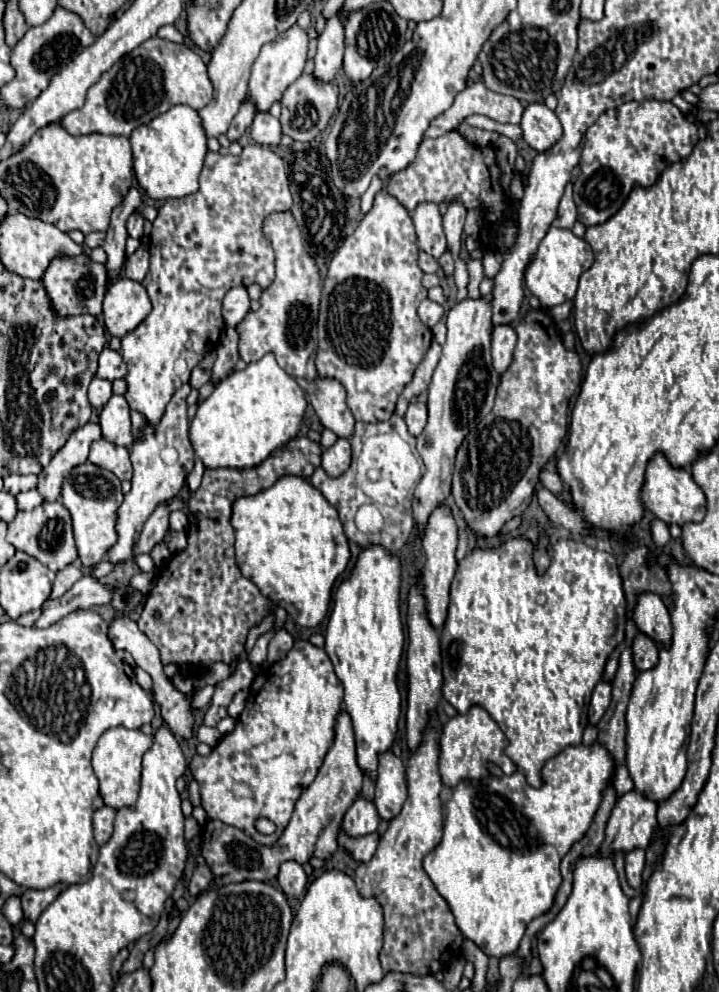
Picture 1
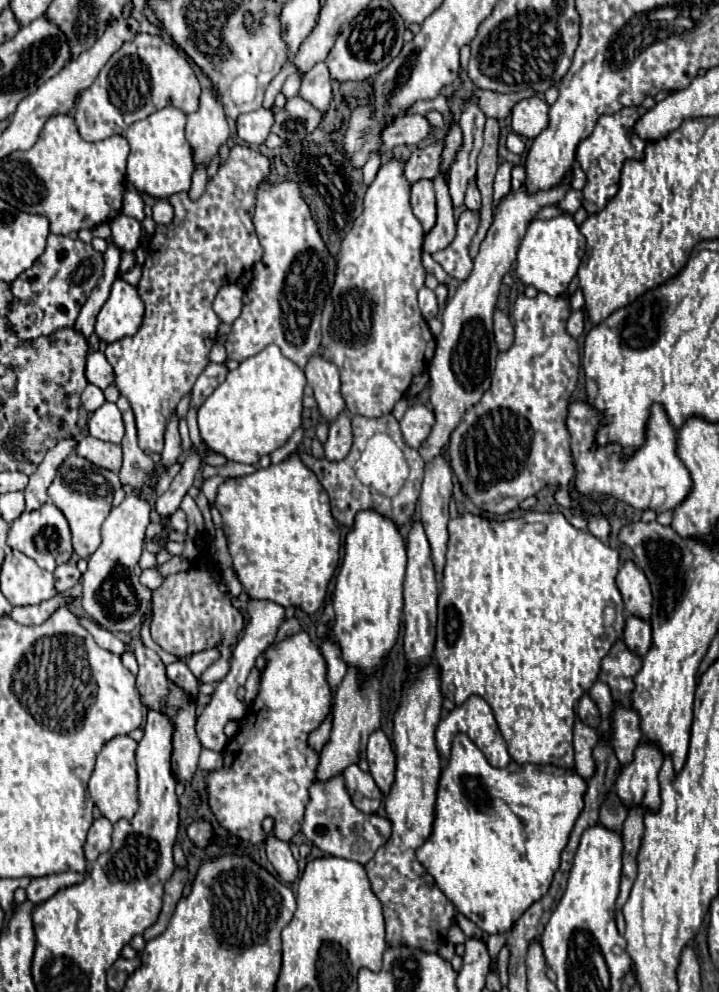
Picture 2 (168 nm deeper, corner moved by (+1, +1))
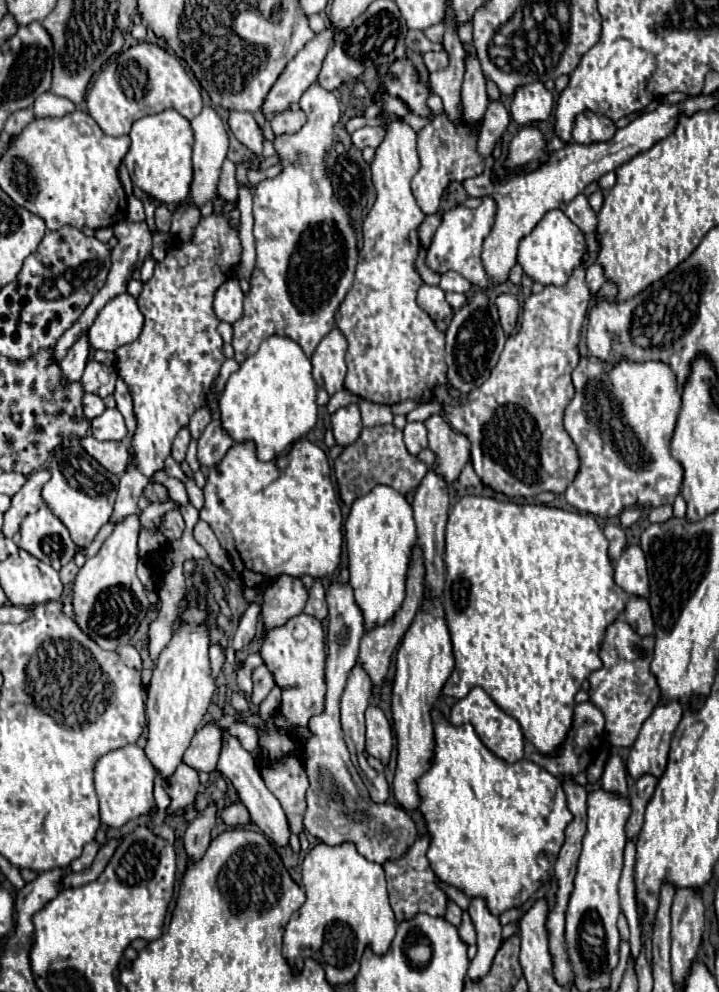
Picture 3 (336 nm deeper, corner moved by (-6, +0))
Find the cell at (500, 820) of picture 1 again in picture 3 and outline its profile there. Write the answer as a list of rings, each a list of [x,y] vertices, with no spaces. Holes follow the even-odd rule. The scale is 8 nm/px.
[[[433,710],[433,722],[435,722],[435,758],[433,758],[433,766],[429,768],[429,772],[419,780],[419,794],[421,794],[421,808],[419,810],[425,818],[427,830],[431,832],[431,846],[427,850],[427,860],[431,864],[431,870],[439,876],[441,882],[455,886],[457,890],[461,890],[469,898],[483,898],[487,902],[487,910],[491,910],[491,914],[495,914],[495,916],[501,916],[503,912],[525,904],[531,894],[535,894],[543,884],[547,884],[551,880],[551,874],[555,868],[555,858],[559,856],[559,850],[565,840],[565,828],[573,820],[573,814],[567,808],[563,784],[559,778],[555,778],[543,766],[539,766],[531,760],[519,760],[515,764],[505,764],[491,750],[485,748],[485,744],[479,740],[479,736],[471,724],[453,726],[447,720],[443,720],[437,710]]]

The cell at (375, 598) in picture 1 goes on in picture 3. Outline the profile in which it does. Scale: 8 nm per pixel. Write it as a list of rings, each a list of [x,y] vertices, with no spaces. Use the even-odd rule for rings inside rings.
[[[375,486],[369,494],[357,498],[351,506],[349,518],[345,522],[345,540],[347,540],[347,554],[349,554],[349,586],[355,594],[355,604],[363,610],[363,626],[371,630],[371,626],[379,626],[379,622],[387,622],[399,606],[403,606],[403,594],[407,590],[407,566],[411,564],[411,550],[417,544],[415,536],[415,522],[411,504],[395,492],[391,486]]]

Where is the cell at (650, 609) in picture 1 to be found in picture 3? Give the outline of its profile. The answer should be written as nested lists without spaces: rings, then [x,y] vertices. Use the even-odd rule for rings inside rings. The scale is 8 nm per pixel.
[[[627,546],[615,564],[615,584],[629,596],[649,598],[649,580],[645,556],[639,546]]]

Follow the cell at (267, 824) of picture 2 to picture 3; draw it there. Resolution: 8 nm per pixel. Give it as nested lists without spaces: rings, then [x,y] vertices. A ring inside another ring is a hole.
[[[225,734],[223,750],[221,750],[221,758],[219,758],[217,770],[233,782],[233,786],[235,786],[235,790],[237,790],[241,802],[247,806],[247,810],[249,810],[249,814],[251,814],[251,820],[259,826],[259,830],[261,830],[275,846],[289,848],[289,834],[291,834],[291,832],[289,832],[287,816],[285,816],[285,812],[283,812],[279,800],[267,790],[267,786],[265,786],[265,782],[263,782],[263,778],[261,778],[261,774],[259,774],[259,770],[257,770],[257,766],[255,766],[253,756],[251,756],[249,752],[245,752],[245,750],[241,748],[241,744],[237,742],[237,738],[233,738],[233,736],[229,736],[229,734]]]

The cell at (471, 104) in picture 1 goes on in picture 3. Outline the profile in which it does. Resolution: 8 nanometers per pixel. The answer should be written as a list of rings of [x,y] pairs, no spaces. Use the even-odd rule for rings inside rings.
[[[363,126],[359,130],[355,130],[351,134],[351,140],[357,148],[365,148],[365,146],[371,146],[371,148],[377,148],[379,142],[383,142],[383,134],[387,134],[387,130],[383,126]]]

